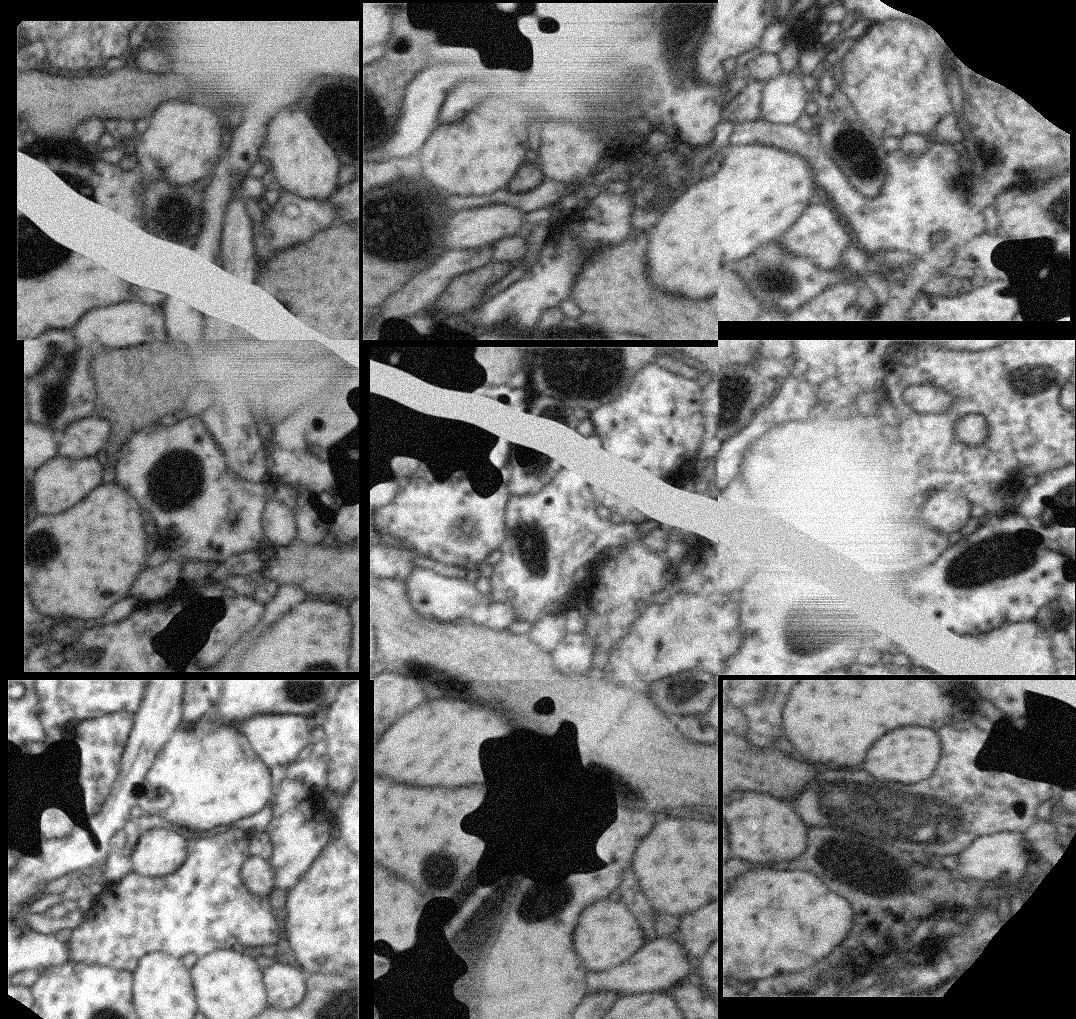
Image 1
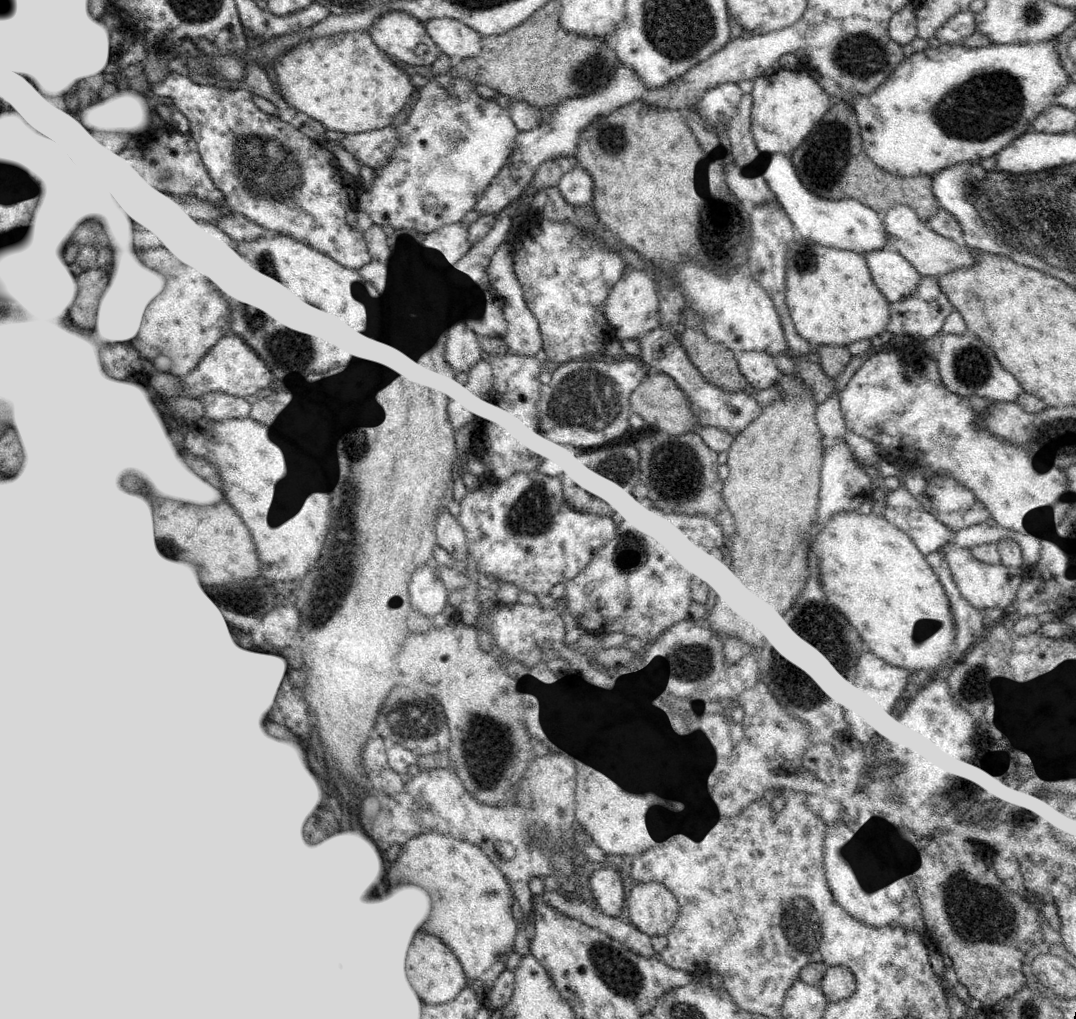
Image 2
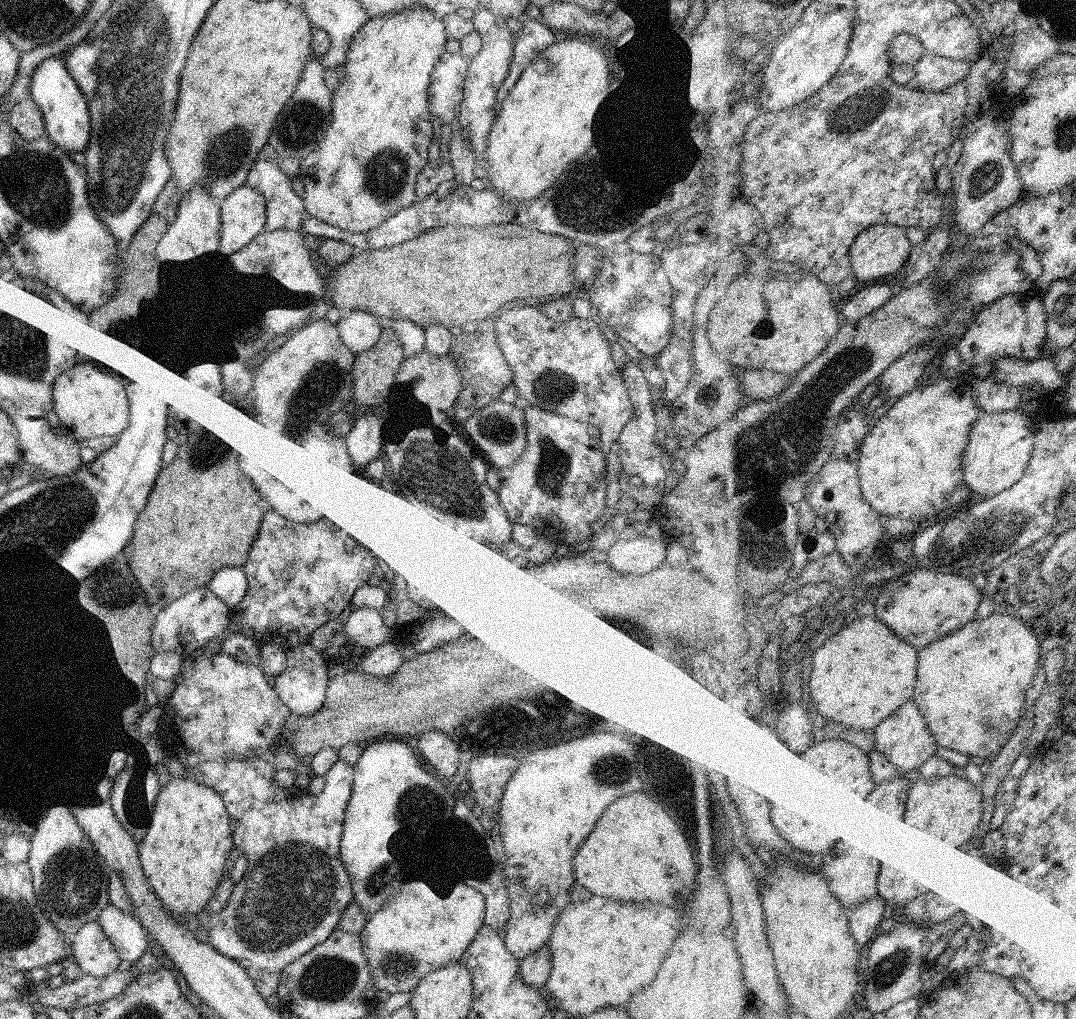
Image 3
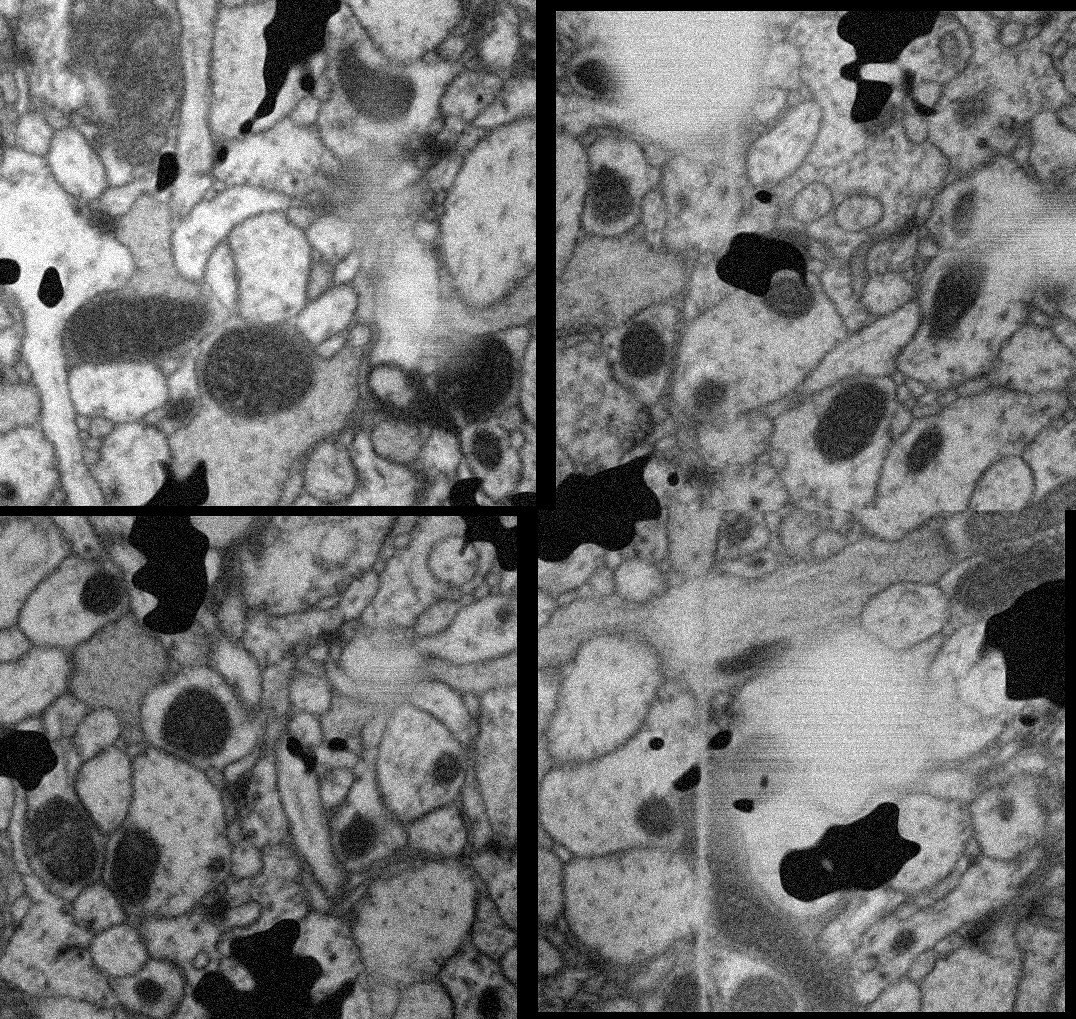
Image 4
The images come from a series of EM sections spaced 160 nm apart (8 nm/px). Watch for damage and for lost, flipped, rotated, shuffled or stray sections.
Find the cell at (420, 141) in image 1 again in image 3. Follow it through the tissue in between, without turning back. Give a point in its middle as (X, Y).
(42, 539)

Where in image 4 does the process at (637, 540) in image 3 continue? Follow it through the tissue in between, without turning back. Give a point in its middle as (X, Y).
(635, 580)

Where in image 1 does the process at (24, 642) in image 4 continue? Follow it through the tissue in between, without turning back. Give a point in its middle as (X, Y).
(63, 389)

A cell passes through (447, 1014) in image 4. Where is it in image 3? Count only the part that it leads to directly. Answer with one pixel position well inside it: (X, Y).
(442, 997)

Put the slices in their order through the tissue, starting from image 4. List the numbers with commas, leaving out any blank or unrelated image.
4, 1, 2, 3

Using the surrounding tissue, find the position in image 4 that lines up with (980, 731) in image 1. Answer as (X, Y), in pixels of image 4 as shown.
(1046, 423)

